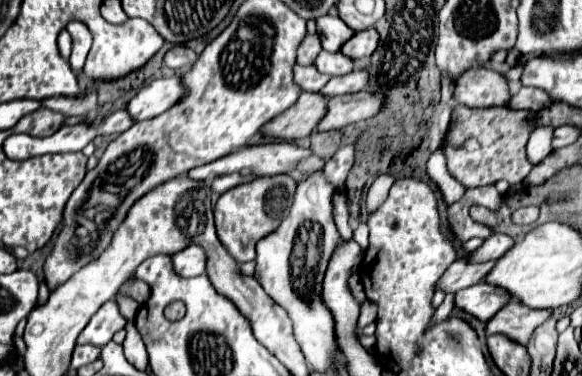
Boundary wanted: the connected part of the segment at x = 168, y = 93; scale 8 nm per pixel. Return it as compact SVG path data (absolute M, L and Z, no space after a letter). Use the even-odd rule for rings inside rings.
M173 75L167 79L155 79L129 101L127 111L133 121L145 121L153 119L159 113L165 113L171 109L171 105L177 105L181 97L185 97L185 85L181 85L181 77Z

